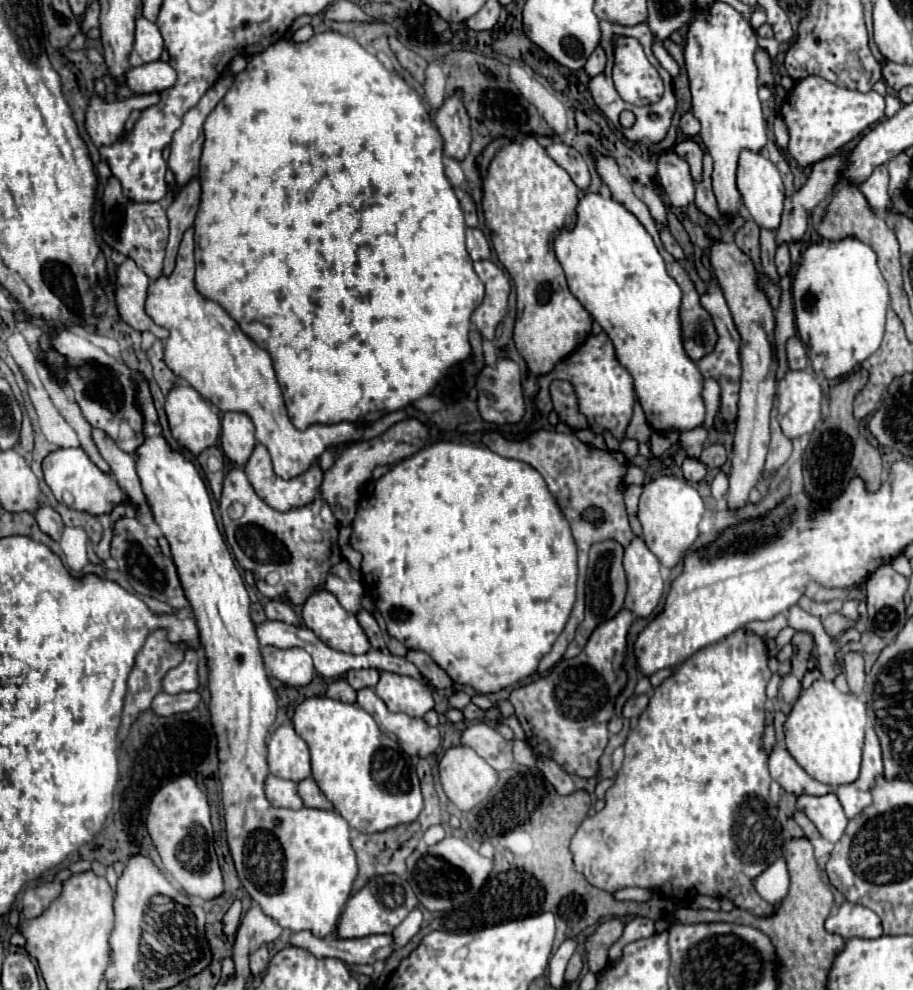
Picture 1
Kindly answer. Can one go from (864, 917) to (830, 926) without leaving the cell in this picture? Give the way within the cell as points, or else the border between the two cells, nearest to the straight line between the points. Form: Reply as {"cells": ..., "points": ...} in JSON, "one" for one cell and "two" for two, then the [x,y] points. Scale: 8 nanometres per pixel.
{"cells":"one","points":[[846,922]]}

